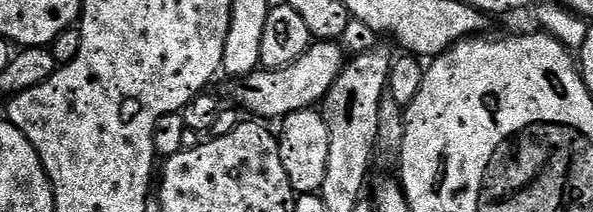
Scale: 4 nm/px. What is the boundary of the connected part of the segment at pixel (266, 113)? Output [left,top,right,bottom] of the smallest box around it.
[241,41,344,120]

